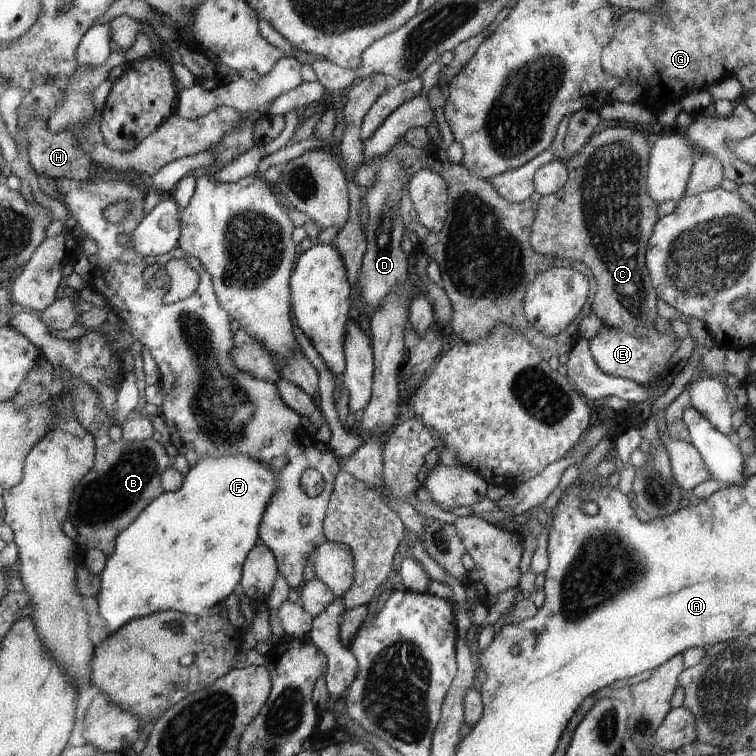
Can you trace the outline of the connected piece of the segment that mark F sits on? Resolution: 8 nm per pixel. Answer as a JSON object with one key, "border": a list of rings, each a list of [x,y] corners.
{"border":[[[222,453],[214,457],[201,458],[190,467],[189,472],[184,476],[182,486],[176,492],[164,491],[156,500],[151,500],[150,504],[147,504],[146,508],[138,515],[138,518],[128,528],[118,533],[115,540],[114,552],[106,559],[105,567],[100,574],[101,587],[96,599],[99,604],[99,614],[108,624],[108,635],[121,629],[129,620],[143,617],[144,615],[160,611],[180,611],[187,615],[195,615],[202,609],[224,603],[224,600],[236,588],[236,584],[240,582],[246,557],[260,543],[259,526],[267,504],[271,501],[278,487],[279,480],[277,479],[277,474],[262,461],[252,458],[247,454],[234,453],[233,455],[228,455]]]}

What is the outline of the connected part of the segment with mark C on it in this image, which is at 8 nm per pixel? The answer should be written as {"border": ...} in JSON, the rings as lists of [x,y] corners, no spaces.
{"border":[[[609,127],[598,133],[598,138],[590,137],[590,140],[584,144],[583,149],[573,157],[565,160],[568,171],[568,180],[566,184],[554,194],[544,196],[538,203],[537,215],[530,227],[529,241],[530,246],[538,253],[551,257],[560,257],[564,259],[576,259],[592,273],[596,279],[596,293],[591,304],[591,312],[594,313],[603,322],[604,326],[618,329],[619,331],[633,334],[637,337],[645,337],[650,328],[654,328],[655,320],[658,316],[658,295],[654,290],[649,270],[645,265],[645,250],[648,239],[652,236],[655,222],[659,219],[658,203],[650,196],[647,189],[647,172],[649,170],[649,154],[651,153],[652,137],[645,135],[636,128]]]}

